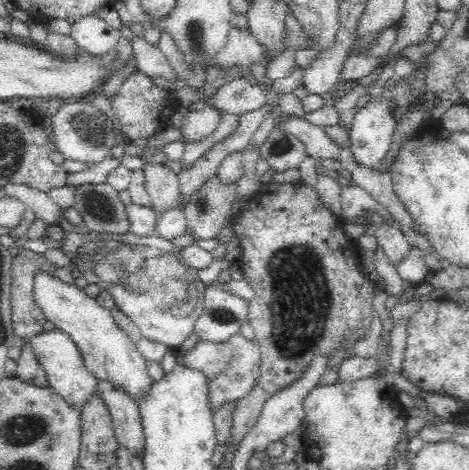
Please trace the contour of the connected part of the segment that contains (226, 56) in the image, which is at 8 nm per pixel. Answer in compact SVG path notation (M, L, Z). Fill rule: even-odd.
M230 26L225 47L209 62L209 65L233 67L239 65L243 73L249 72L249 65L255 61L265 61L263 46L257 42L249 30L237 29Z

